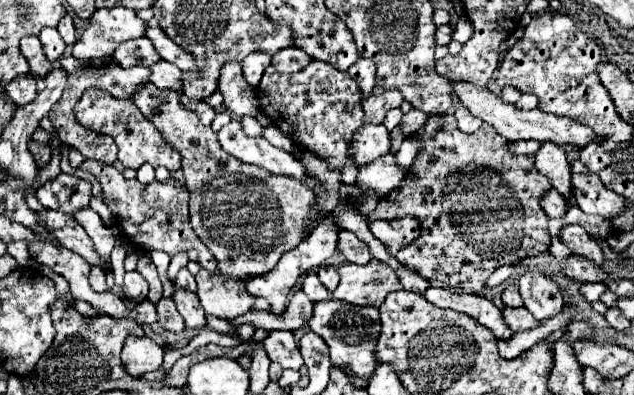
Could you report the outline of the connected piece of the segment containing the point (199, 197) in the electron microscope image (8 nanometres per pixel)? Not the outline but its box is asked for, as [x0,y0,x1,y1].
[131,81,321,319]

